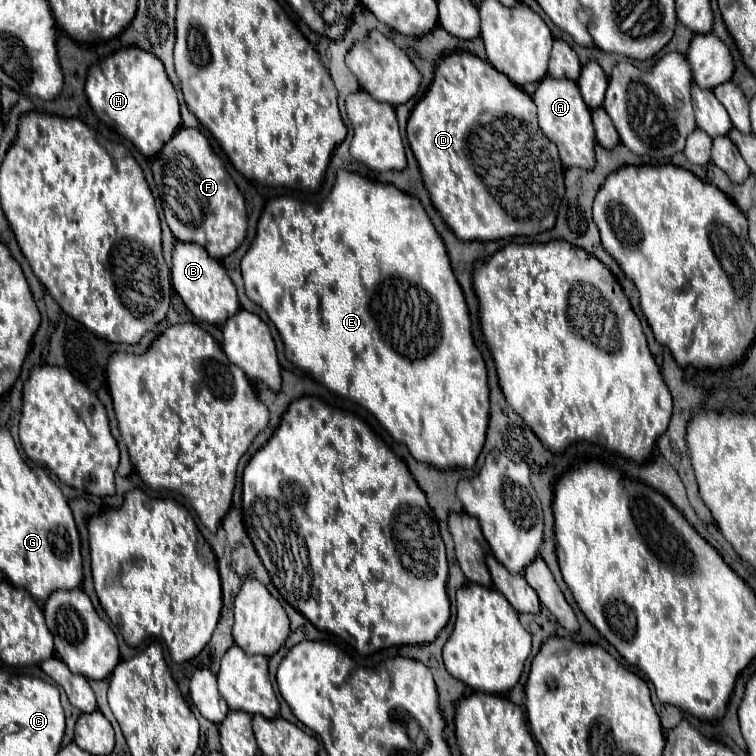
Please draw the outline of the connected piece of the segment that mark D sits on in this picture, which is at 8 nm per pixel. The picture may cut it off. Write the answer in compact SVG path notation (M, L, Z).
M451 51L449 55L439 59L439 65L435 67L435 73L433 73L433 81L429 85L429 91L411 111L411 117L407 121L407 139L409 139L409 145L415 153L417 163L421 167L423 183L425 183L425 189L429 191L429 197L431 197L435 209L441 213L445 223L451 227L451 231L459 239L463 239L463 241L475 241L475 239L477 241L495 241L495 239L519 237L519 235L539 235L539 233L543 233L555 225L557 209L559 209L559 203L563 197L563 173L565 173L561 159L559 159L559 153L557 153L557 147L553 145L553 141L549 141L541 133L541 127L537 125L535 105L533 105L531 97L527 93L523 93L517 85L513 85L503 73L493 69L493 65L479 59L477 55L473 55L469 51L463 51L463 53Z

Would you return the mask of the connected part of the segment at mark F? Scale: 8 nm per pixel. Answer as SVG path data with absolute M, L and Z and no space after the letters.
M181 127L155 155L151 167L167 225L177 241L197 243L213 259L231 255L243 243L247 235L245 199L227 173L225 163L199 129Z

